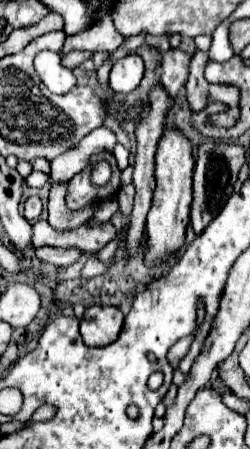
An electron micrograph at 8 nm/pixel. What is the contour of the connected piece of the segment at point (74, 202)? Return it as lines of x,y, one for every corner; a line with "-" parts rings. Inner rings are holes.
108,152
96,154
96,156
92,156
88,170
78,172
78,174
70,180
68,192
66,192
66,204
68,204
70,210
80,210
80,208
84,208
86,204
90,204
90,202
94,202
94,200
100,200
100,202
102,202
102,200
108,200
110,196
116,194
118,184
120,184
120,170
118,170
118,166
116,166
116,158
114,158
112,154
108,154
-
98,160
106,160
106,162
112,166
112,178
110,178
108,184
104,184
104,186
94,186
94,184
90,182
90,172
92,172
92,168
94,168
94,164
96,164

